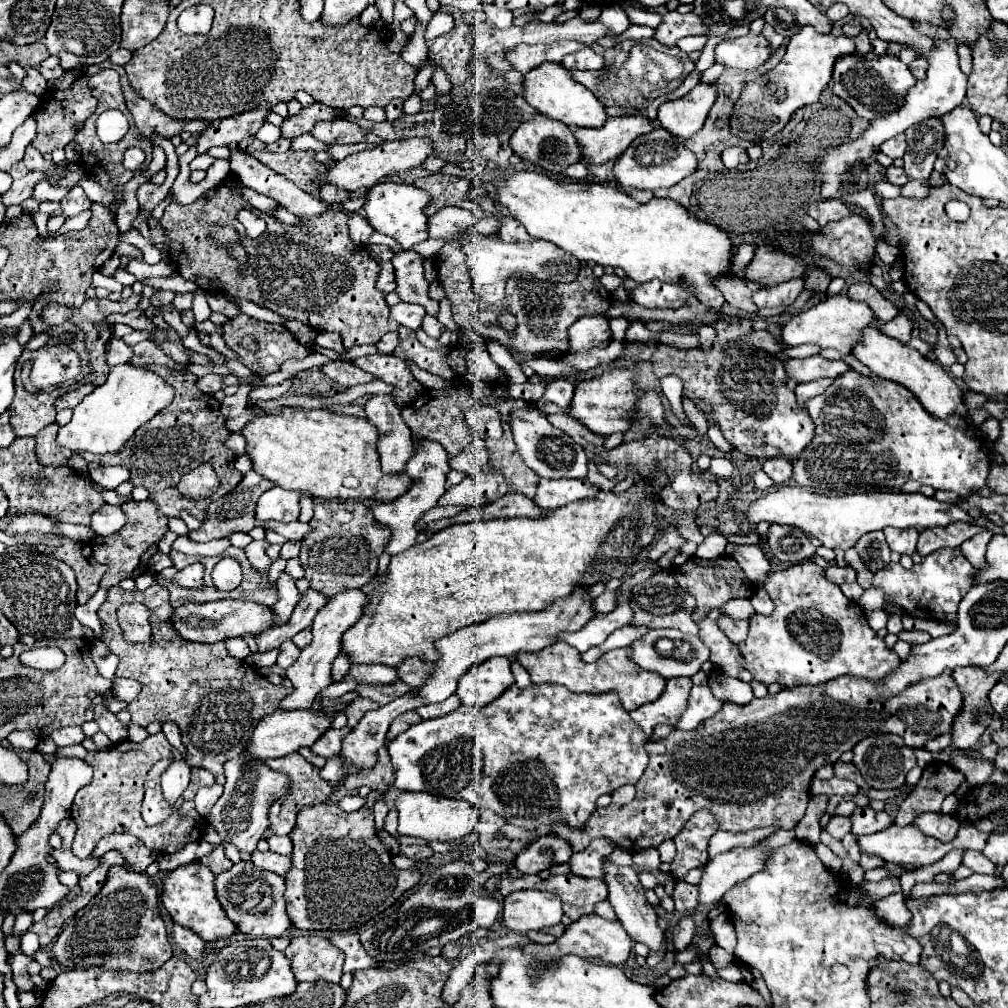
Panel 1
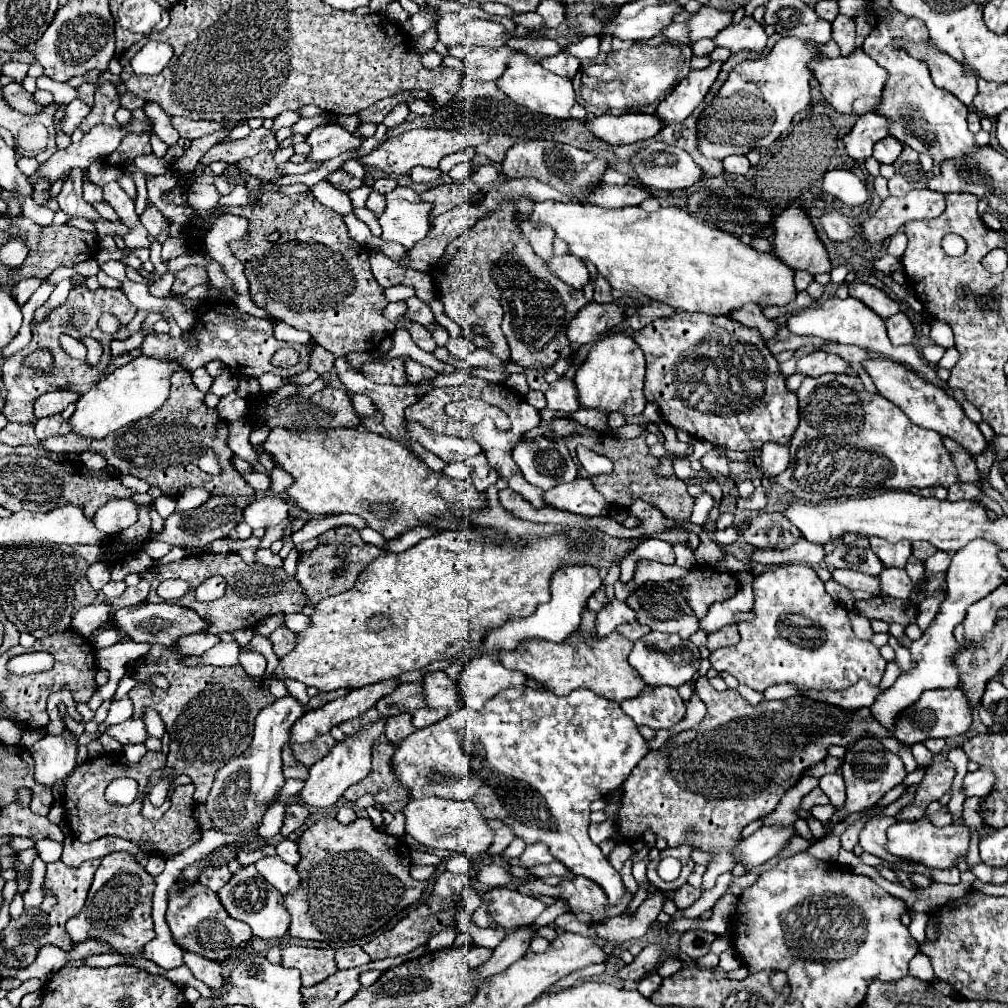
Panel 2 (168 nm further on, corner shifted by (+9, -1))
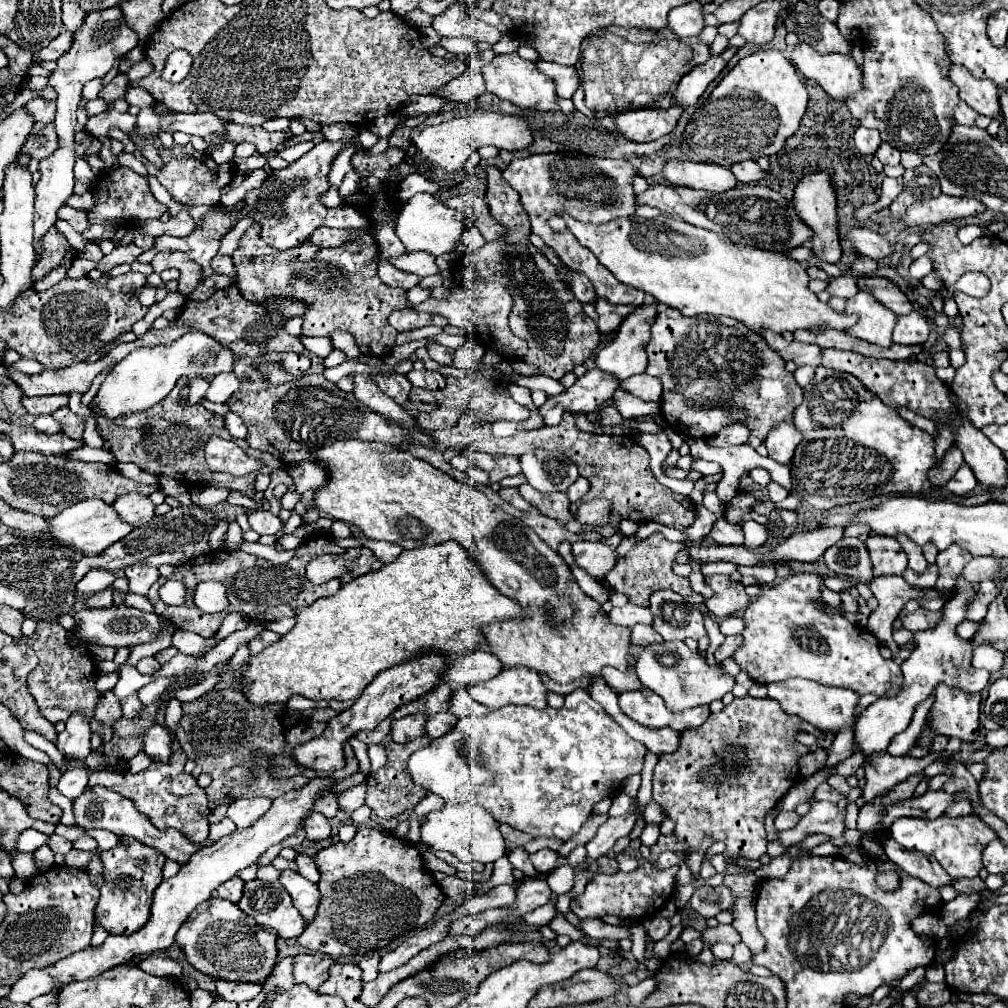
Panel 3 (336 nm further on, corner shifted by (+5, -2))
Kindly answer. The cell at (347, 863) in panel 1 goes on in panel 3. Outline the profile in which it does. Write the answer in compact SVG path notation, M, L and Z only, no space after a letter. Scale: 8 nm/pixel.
M363 825L357 829L355 837L343 845L337 841L331 847L325 847L315 857L315 863L321 871L319 891L321 891L321 905L317 911L317 919L309 923L299 937L299 943L309 951L319 951L331 957L347 957L347 955L365 955L377 949L387 947L393 939L407 935L413 929L423 929L441 907L445 893L435 883L433 875L425 867L415 845L399 839L397 835L389 835L379 827Z

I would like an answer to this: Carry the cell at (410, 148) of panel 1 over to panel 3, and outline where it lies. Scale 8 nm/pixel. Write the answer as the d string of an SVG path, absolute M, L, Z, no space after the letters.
M473 111L471 115L463 119L453 119L453 121L445 121L445 123L421 129L421 133L415 133L411 137L411 143L423 153L425 161L439 165L447 173L455 173L457 169L463 167L467 157L476 152L479 147L495 145L497 149L521 151L533 143L533 133L529 129L529 123L519 115Z

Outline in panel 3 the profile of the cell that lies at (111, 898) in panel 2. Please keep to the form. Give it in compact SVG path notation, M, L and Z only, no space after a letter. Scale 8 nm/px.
M119 837L117 847L101 851L101 861L105 867L105 883L101 887L101 899L95 907L95 919L111 933L111 935L131 935L141 929L151 915L151 899L157 885L163 881L163 865L165 857L145 845L137 843L133 837Z

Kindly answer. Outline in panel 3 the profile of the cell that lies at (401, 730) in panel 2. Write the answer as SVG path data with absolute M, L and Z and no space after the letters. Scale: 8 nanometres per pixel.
M409 715L409 717L393 721L391 739L395 743L409 743L417 737L423 737L427 733L425 731L425 719L427 719L427 715Z

